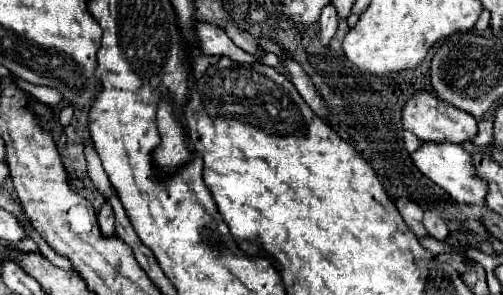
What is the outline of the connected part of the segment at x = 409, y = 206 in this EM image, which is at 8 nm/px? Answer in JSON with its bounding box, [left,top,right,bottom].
[394,199,426,237]

